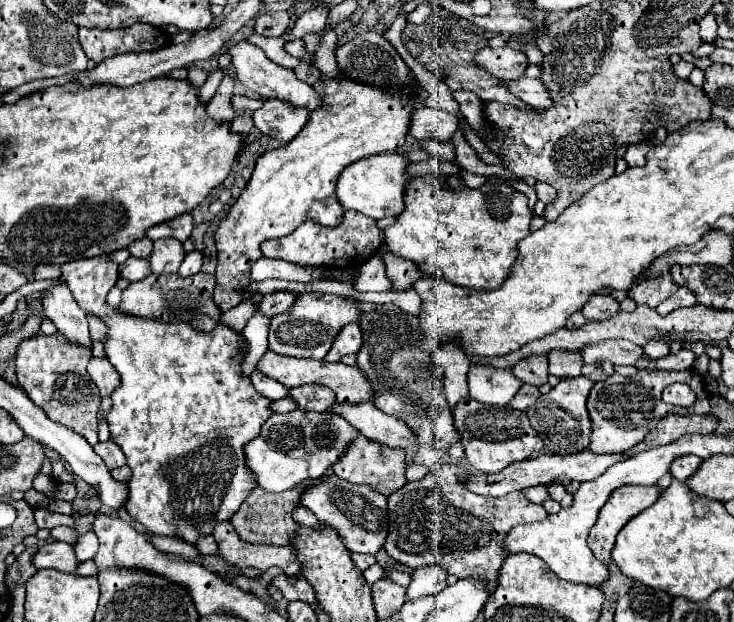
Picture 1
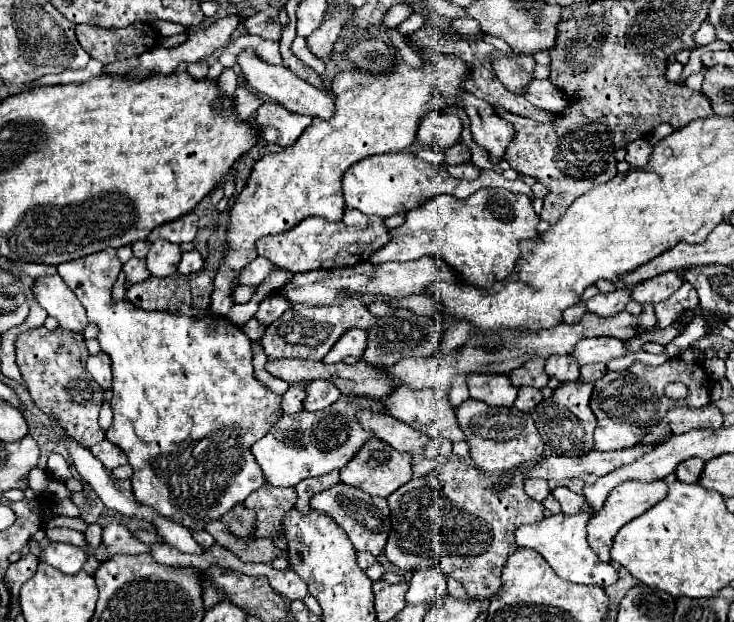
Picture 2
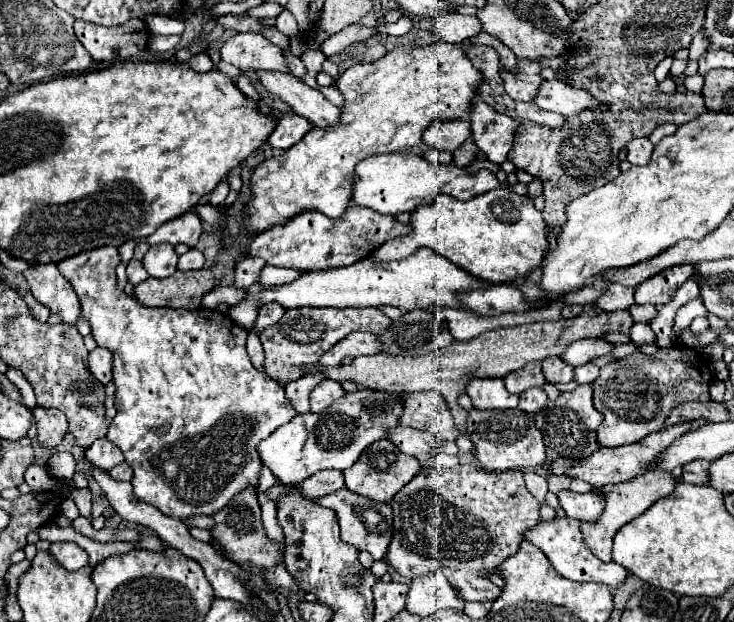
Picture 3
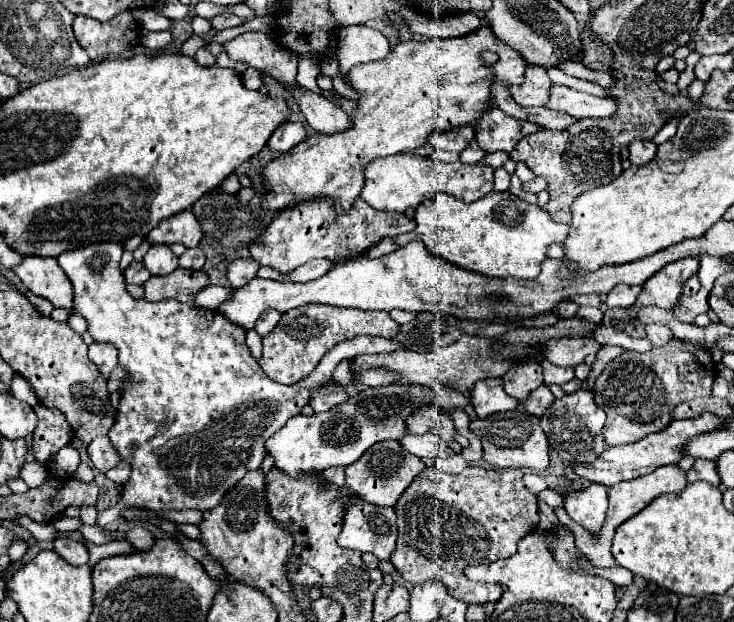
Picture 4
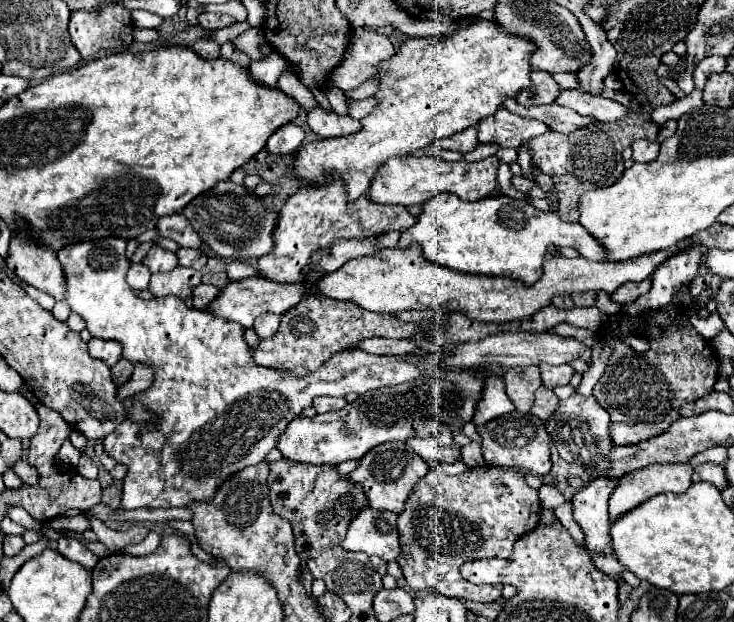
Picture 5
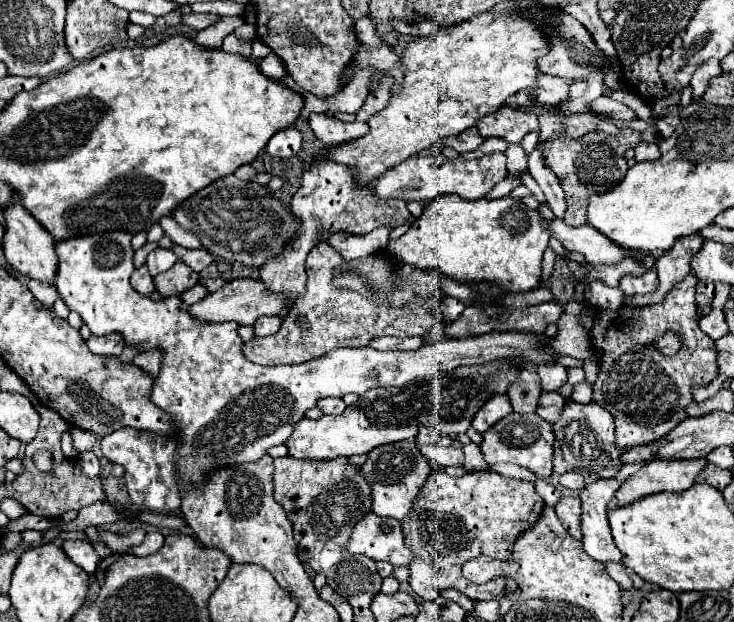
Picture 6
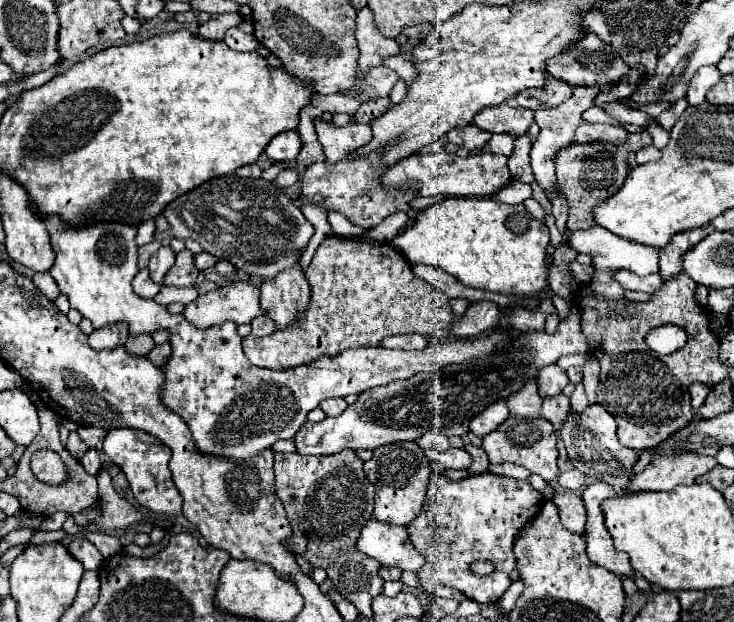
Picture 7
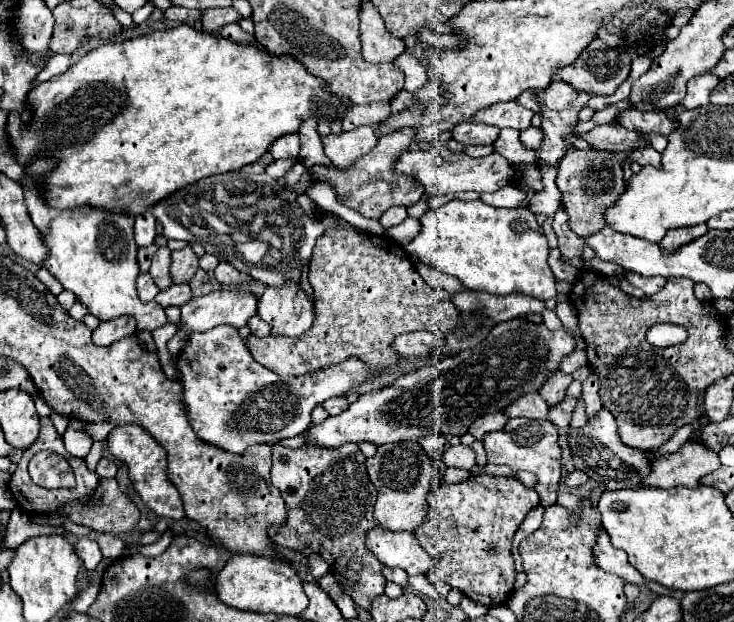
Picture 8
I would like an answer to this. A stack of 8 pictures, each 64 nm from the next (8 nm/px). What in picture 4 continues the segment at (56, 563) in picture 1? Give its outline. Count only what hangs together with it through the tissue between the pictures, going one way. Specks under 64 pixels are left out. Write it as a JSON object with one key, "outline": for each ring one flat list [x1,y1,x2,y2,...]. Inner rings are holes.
{"outline":[[58,538,56,540,56,546,54,546,54,552,66,560,68,564,72,566,82,566,82,564,88,564,88,550,84,544,76,542,76,540,70,540,70,538]]}

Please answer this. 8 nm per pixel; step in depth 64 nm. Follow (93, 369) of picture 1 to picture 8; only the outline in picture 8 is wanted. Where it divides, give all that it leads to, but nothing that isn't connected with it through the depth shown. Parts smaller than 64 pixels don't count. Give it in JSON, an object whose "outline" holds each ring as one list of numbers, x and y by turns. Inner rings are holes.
{"outline":[[120,316,120,318,114,318,114,320,108,320,108,322,102,322,94,332,92,332,92,342,96,346,110,346,114,344,116,340,122,340,130,334,136,332,136,324,132,318,128,316]]}

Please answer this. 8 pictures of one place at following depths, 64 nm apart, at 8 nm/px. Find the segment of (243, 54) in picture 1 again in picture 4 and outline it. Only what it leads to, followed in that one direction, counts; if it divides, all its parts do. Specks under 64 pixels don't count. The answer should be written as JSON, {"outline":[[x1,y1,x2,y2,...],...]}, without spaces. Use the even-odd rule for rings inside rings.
{"outline":[[296,86,296,88,286,88,300,112,304,114,306,122,316,130,316,132,324,132,324,134,332,134,332,132,344,132,350,128,350,120,348,120,348,114,334,106,330,100,326,100,322,94,316,94,316,92,310,92,302,86]]}

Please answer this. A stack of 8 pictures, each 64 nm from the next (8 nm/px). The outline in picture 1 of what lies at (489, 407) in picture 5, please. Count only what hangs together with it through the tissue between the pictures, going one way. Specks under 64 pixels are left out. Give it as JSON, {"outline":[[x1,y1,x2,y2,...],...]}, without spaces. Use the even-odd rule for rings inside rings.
{"outline":[[472,364,468,372,468,388,474,400,484,404,508,404,512,396,520,390,522,382,516,380,510,368,494,368,494,366,478,366]]}

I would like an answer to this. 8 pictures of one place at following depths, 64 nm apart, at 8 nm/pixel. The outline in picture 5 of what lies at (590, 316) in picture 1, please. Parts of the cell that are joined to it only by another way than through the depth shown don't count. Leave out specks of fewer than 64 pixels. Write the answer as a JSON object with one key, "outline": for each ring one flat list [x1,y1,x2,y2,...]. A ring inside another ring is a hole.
{"outline":[[650,280,626,282,620,288,616,288,616,292,612,292,612,302,620,304,620,306,626,306,626,304,634,302,638,296,642,296,648,290,650,290]]}

